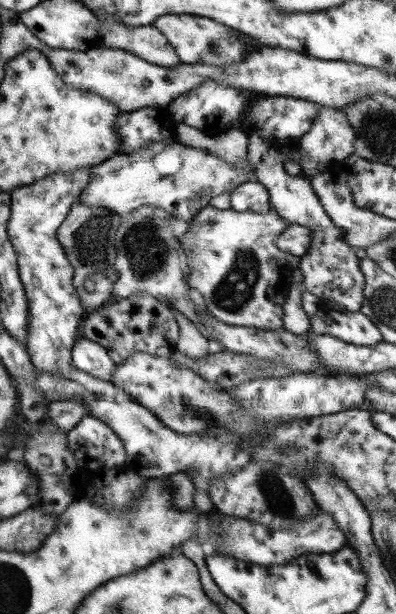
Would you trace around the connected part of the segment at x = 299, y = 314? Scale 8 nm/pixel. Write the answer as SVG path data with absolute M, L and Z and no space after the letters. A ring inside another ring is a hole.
M287 254L285 259L292 269L292 277L290 278L289 292L282 306L283 329L296 335L305 334L309 328L309 318L304 313L300 301L300 295L304 288L302 285L303 276L297 267L299 257Z

